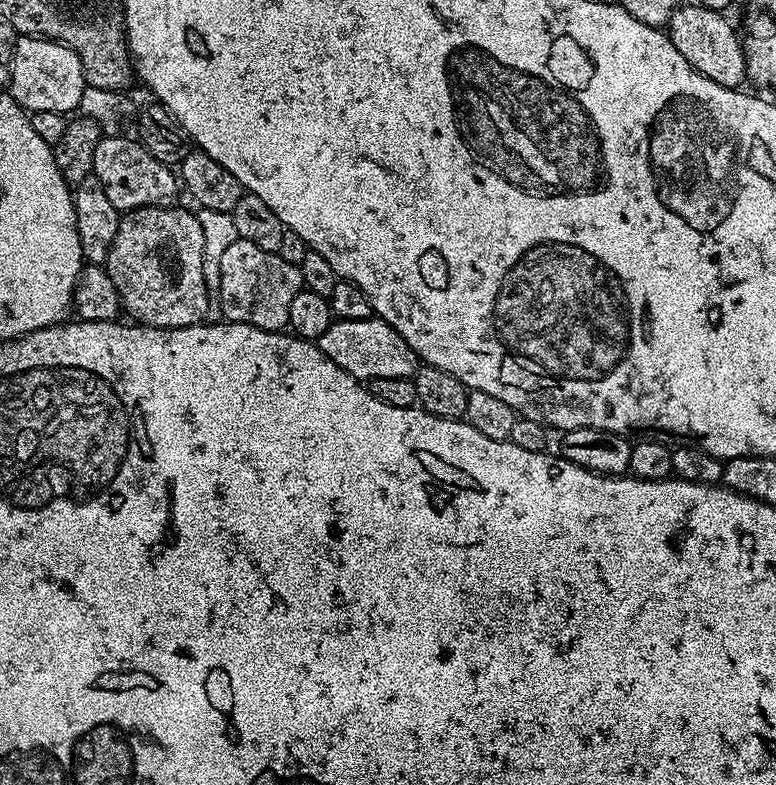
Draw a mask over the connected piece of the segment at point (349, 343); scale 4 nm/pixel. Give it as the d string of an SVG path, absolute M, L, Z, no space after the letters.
M379 318L336 320L330 326L330 330L322 334L318 343L326 358L342 366L346 374L356 377L361 382L374 378L412 378L415 377L418 367L416 351L385 320Z

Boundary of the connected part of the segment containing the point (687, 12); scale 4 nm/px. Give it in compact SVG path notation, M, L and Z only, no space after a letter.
M685 2L681 8L674 10L666 31L678 54L682 54L682 58L686 58L686 62L690 62L698 74L710 78L710 82L718 82L718 86L740 88L745 83L748 67L741 37L737 29L736 32L732 29L728 18L723 12L706 10L706 6L698 2Z

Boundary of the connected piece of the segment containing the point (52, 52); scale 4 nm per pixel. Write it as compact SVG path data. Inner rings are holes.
M20 36L14 46L12 73L10 74L10 82L6 87L13 98L20 103L20 107L29 114L41 112L42 110L72 114L80 107L86 85L84 83L82 62L76 51L70 46L61 44L59 40L46 40L43 36Z

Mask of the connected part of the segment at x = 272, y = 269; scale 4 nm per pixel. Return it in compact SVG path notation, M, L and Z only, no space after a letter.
M239 239L222 254L220 314L225 321L258 326L267 332L287 329L290 302L294 302L294 294L303 288L304 279L299 267L286 262L279 252L267 252L254 246L254 242Z

